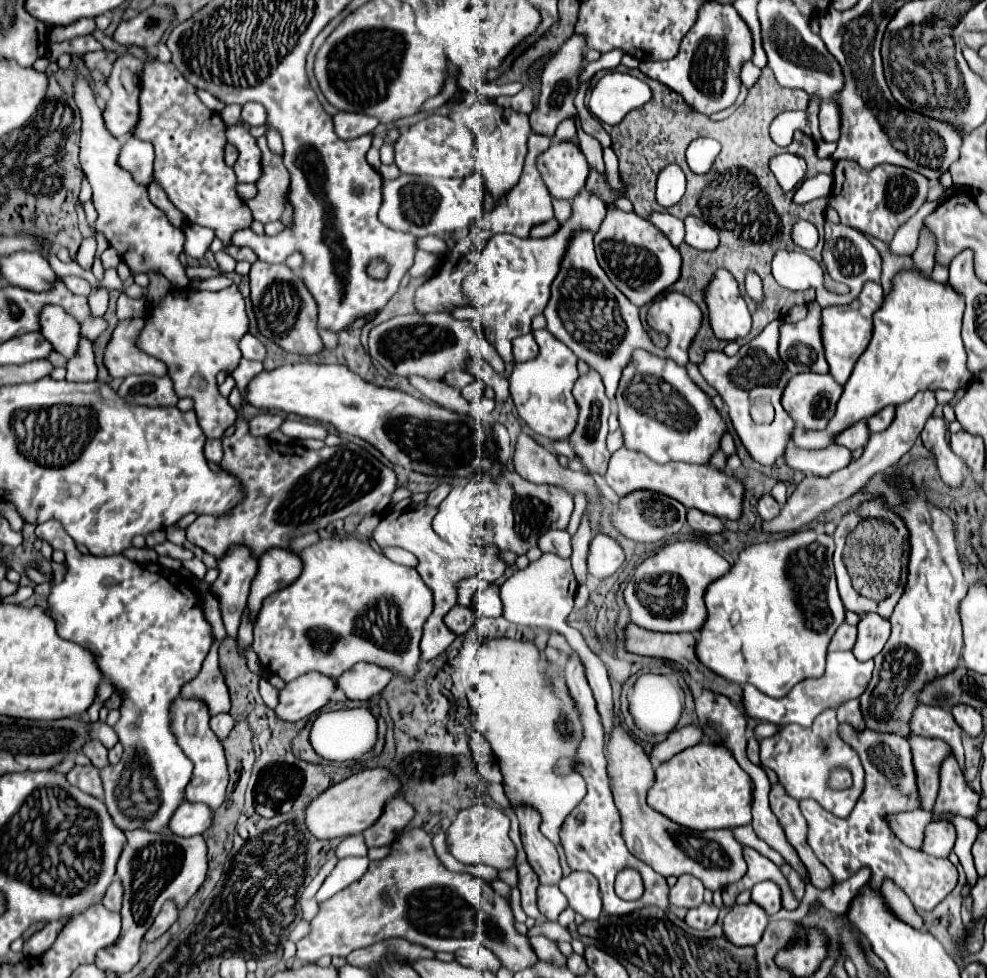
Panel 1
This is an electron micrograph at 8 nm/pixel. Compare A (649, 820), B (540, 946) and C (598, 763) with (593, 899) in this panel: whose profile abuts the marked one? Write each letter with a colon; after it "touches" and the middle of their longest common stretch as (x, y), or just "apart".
A: apart
B: apart
C: touches (597, 882)

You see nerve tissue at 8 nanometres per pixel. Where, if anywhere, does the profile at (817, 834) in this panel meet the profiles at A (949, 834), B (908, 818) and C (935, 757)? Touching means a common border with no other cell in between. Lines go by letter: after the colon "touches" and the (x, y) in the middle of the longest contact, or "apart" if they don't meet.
A: touches (931, 855)
B: touches (892, 830)
C: touches (914, 772)

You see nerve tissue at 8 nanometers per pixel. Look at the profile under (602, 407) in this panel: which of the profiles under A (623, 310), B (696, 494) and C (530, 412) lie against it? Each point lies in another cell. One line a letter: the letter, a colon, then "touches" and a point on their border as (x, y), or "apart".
A: touches (602, 383)
B: touches (608, 464)
C: touches (578, 407)

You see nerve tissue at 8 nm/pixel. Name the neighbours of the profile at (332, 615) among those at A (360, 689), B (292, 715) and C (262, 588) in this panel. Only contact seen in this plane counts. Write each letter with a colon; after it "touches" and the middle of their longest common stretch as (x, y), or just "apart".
A: touches (368, 663)
B: touches (310, 672)
C: touches (283, 587)

